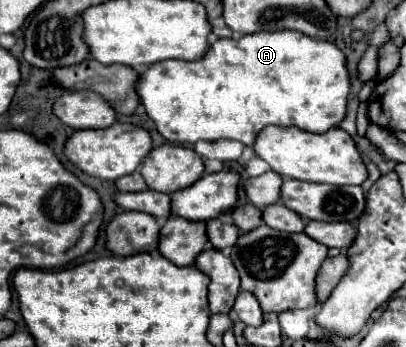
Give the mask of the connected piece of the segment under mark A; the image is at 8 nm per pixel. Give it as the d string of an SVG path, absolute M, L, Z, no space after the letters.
M294 30L256 32L240 40L218 38L200 60L162 60L144 70L136 80L136 94L158 132L174 144L194 144L198 140L238 140L252 146L256 134L266 126L296 126L306 132L326 132L346 116L350 80L346 58L336 44L314 40Z

